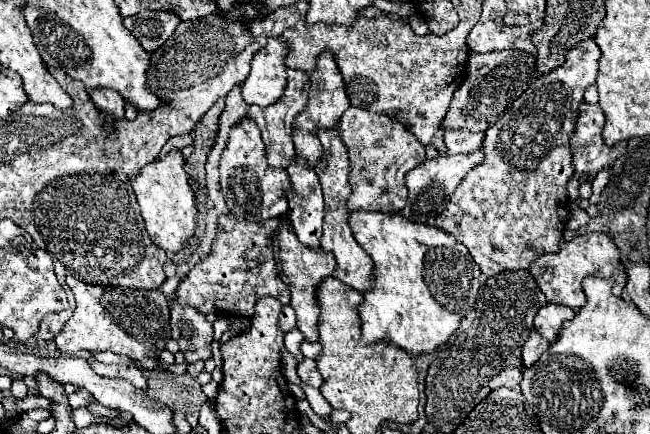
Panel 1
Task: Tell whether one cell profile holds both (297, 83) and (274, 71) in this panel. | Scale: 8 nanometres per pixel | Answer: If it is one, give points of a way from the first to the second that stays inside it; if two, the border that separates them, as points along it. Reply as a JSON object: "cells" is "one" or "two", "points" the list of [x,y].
{"cells":"two","points":[[249,105],[258,105],[265,108],[277,102],[285,92],[287,68]]}

